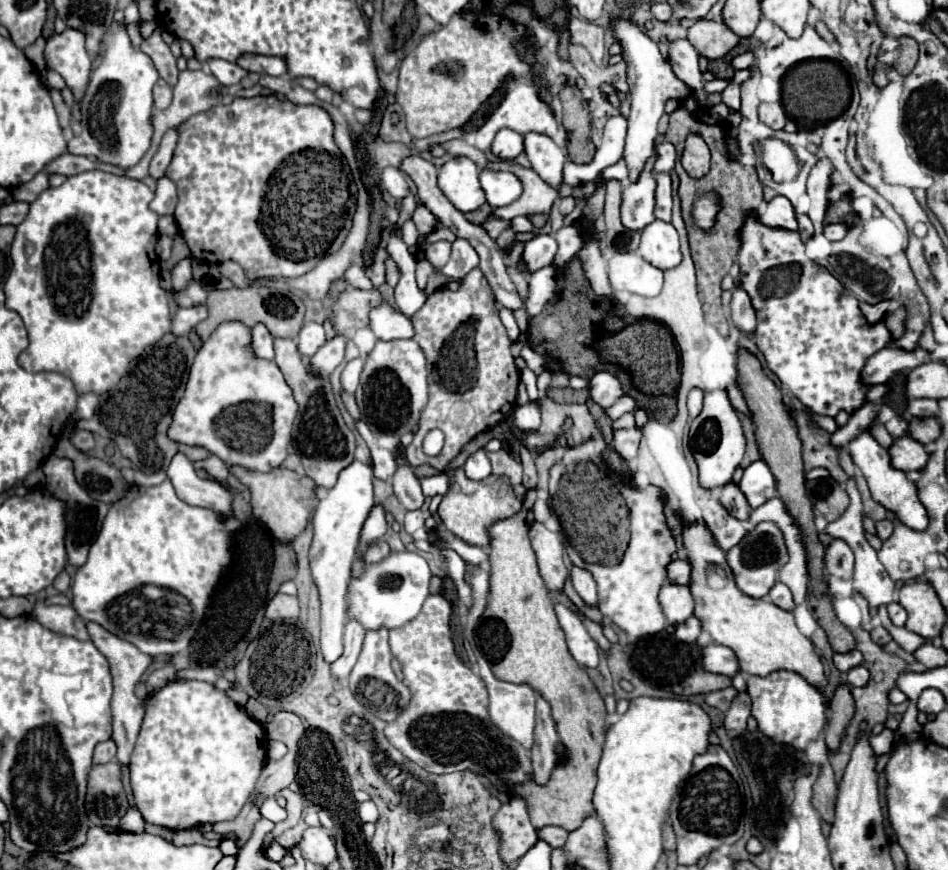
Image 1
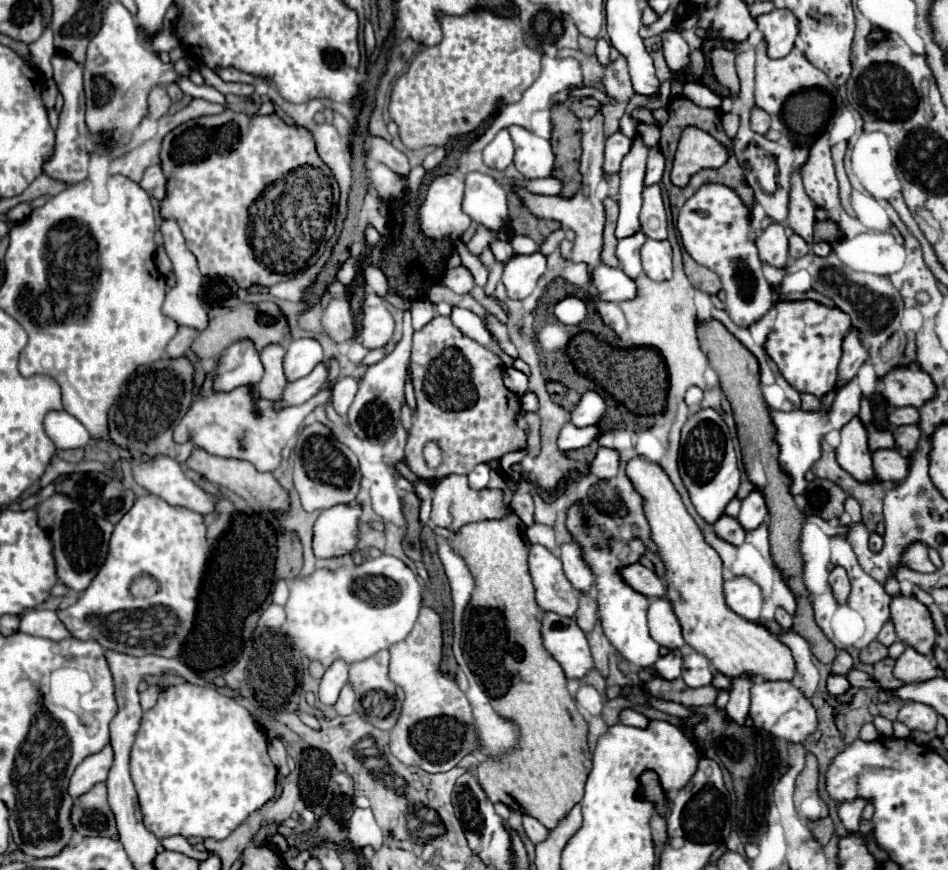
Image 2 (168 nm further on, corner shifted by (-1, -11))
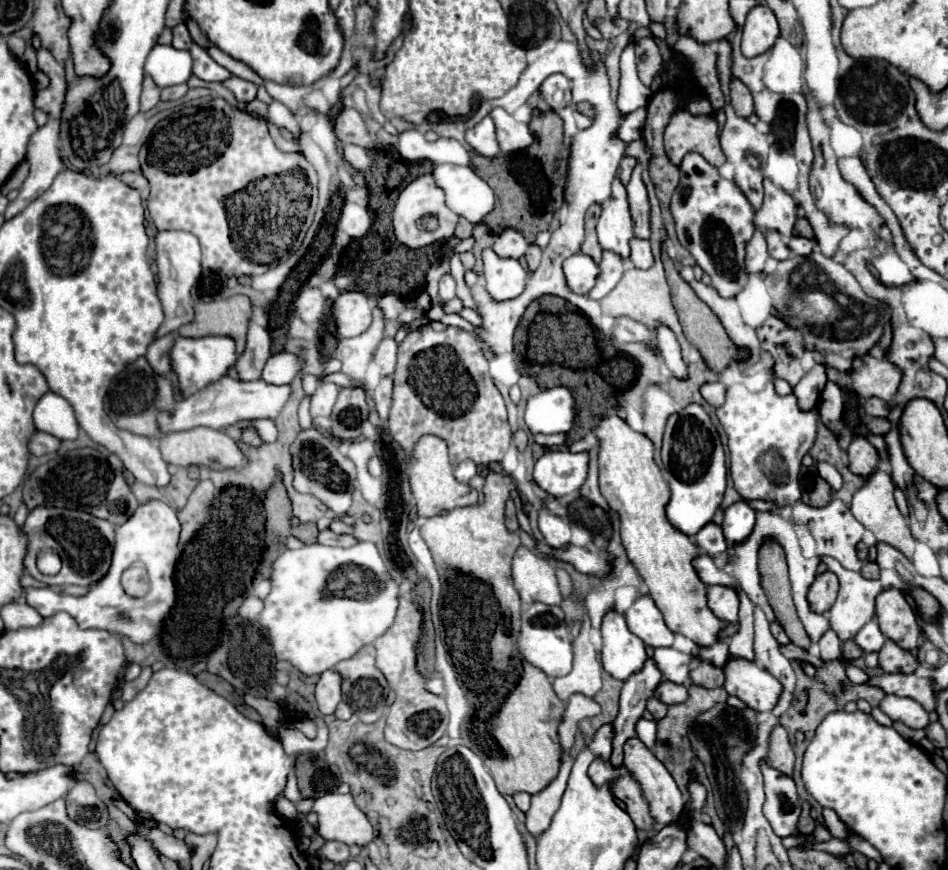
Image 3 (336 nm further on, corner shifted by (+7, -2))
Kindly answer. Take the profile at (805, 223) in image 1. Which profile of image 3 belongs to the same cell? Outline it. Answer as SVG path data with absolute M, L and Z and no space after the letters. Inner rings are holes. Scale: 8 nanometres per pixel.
M768 230L766 234L766 244L768 244L768 254L776 260L786 260L792 256L792 252L788 250L788 246L782 242L782 236L776 230Z

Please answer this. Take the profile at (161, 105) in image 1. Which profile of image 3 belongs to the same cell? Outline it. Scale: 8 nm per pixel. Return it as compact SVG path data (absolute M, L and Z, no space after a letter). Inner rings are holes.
M150 76L144 78L144 88L142 88L142 98L140 98L140 112L148 112L160 102L160 88L154 84Z

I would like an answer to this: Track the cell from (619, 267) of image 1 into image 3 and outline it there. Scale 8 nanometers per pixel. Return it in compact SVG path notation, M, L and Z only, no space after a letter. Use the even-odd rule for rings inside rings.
M574 254L562 264L566 284L576 294L588 294L598 276L598 264L584 254Z

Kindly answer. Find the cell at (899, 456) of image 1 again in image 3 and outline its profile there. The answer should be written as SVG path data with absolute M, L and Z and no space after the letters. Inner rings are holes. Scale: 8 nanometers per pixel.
M864 436L854 438L846 452L848 452L848 462L850 462L848 466L850 466L850 470L854 474L862 476L862 478L868 478L876 470L878 462L880 462L876 448Z

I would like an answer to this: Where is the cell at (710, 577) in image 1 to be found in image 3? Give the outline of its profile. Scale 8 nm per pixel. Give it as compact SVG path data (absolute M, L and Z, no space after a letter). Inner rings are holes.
M606 416L596 426L598 438L598 480L608 506L620 516L620 536L628 560L648 586L648 592L662 612L668 628L696 642L712 646L718 640L722 622L712 616L706 604L706 586L692 568L692 556L700 548L682 532L676 532L664 516L668 484L654 462L654 444L648 436L632 430L620 416Z

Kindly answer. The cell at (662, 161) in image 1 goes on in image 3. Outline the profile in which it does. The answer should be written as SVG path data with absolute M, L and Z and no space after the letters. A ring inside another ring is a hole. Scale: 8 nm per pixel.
M624 156L624 158L620 160L620 172L618 172L618 176L620 176L620 182L622 182L622 184L628 184L634 164L636 164L636 158L632 158L632 156Z

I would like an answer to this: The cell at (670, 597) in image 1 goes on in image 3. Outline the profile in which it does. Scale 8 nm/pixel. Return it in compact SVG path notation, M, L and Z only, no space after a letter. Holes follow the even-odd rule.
M640 596L626 612L626 624L646 646L672 646L674 634L666 626L660 610L650 596Z

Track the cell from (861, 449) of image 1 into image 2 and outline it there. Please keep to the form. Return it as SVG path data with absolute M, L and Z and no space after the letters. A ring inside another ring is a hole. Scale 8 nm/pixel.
M854 417L842 429L842 441L836 449L836 459L844 471L848 471L860 483L876 483L876 473L872 467L872 451L868 445L868 435L858 417Z

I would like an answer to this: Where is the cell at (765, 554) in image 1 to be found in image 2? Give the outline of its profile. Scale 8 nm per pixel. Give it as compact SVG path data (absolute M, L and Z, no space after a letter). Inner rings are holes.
M746 575L724 581L724 597L732 611L742 615L748 621L756 621L762 611L762 589Z

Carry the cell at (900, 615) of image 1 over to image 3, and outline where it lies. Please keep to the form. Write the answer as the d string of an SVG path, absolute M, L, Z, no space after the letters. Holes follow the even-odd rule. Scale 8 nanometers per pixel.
M872 618L870 622L866 622L866 624L862 626L862 630L854 636L854 642L856 642L856 646L858 646L864 654L868 654L868 652L878 652L878 650L884 646L884 642L886 642L884 634L882 634L880 628L878 628L878 620Z

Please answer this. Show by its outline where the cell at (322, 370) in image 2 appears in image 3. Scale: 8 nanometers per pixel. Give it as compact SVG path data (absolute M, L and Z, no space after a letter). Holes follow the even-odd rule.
M224 376L218 382L212 382L206 388L198 390L190 398L176 402L172 412L168 412L168 410L158 412L156 424L158 424L158 430L162 434L188 430L188 428L196 428L196 426L206 426L206 428L212 428L212 430L224 430L224 428L228 428L236 422L242 422L242 420L276 418L280 414L280 410L284 408L288 398L290 398L290 386L272 388L272 384L264 384L262 380L242 382L242 380L234 380L230 376Z

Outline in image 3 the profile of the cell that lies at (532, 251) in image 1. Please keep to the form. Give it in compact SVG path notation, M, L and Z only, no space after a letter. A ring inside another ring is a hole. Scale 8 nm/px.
M486 248L482 252L482 260L486 290L492 296L492 300L512 300L524 292L526 270L520 266L518 260L500 258L494 254L492 248Z

